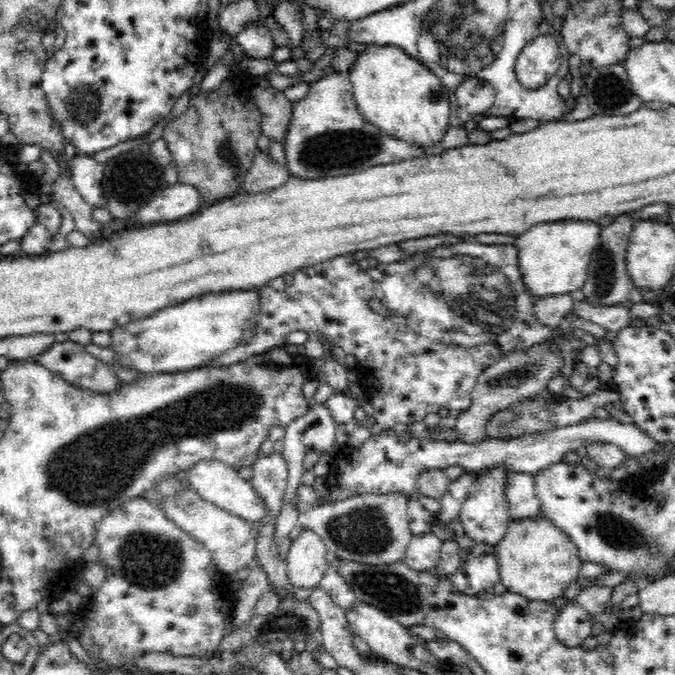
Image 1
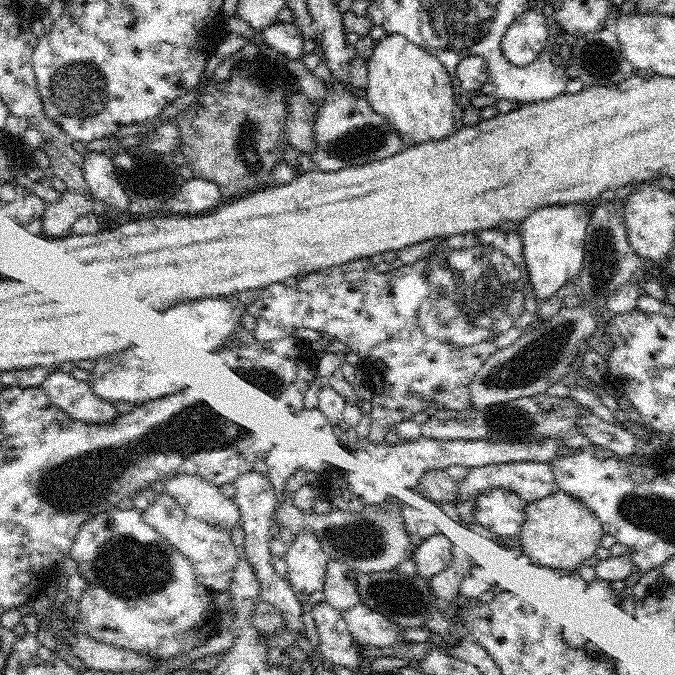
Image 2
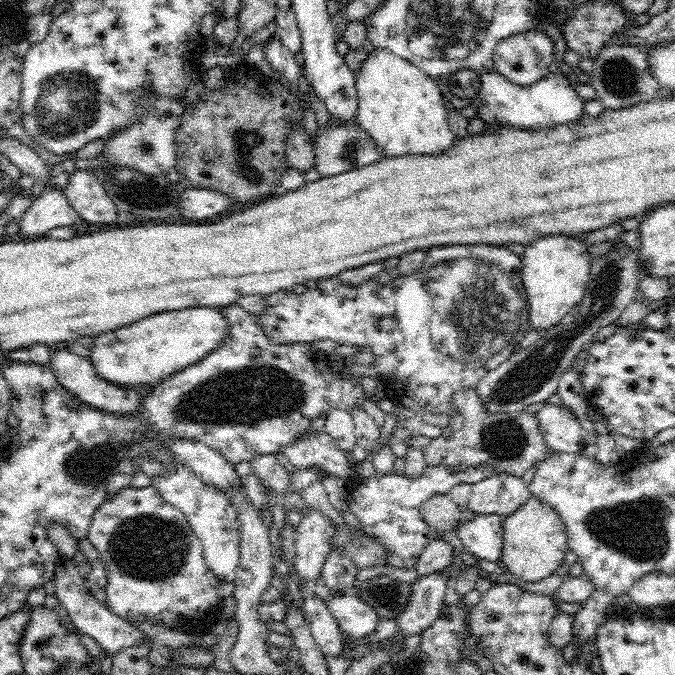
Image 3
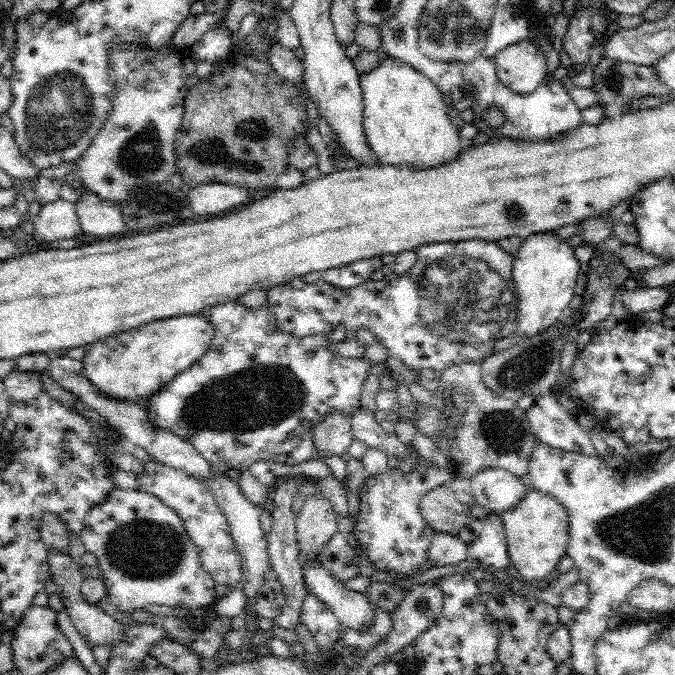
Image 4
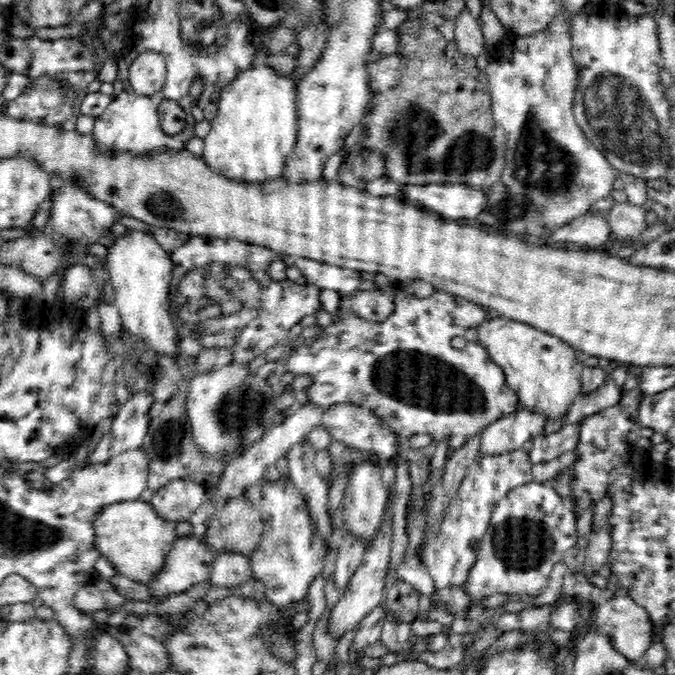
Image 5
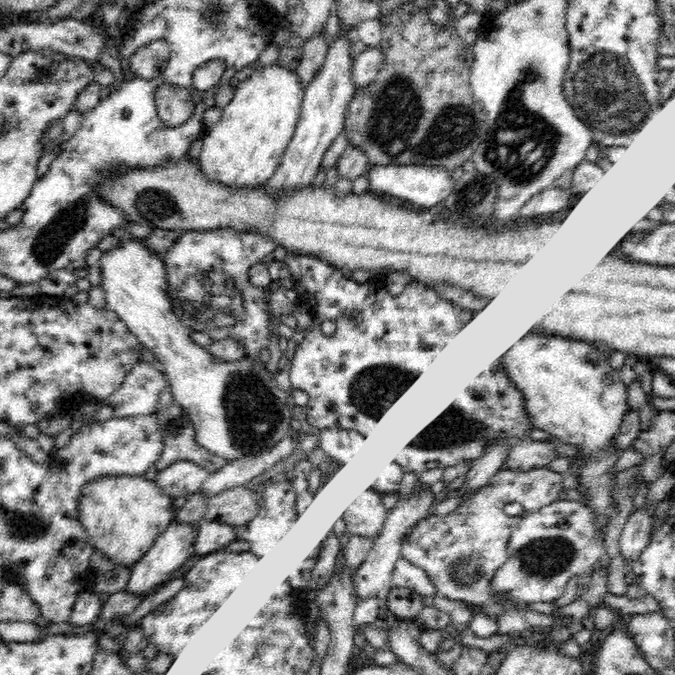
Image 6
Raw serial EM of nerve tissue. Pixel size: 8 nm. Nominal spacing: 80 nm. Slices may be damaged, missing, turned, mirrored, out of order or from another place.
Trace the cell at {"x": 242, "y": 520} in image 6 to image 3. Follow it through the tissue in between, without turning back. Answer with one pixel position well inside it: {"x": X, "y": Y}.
{"x": 440, "y": 512}

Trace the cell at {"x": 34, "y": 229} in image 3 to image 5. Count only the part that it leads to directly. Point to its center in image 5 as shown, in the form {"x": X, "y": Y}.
{"x": 626, "y": 223}

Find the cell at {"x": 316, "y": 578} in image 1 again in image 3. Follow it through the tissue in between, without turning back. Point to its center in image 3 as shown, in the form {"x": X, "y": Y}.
{"x": 312, "y": 544}

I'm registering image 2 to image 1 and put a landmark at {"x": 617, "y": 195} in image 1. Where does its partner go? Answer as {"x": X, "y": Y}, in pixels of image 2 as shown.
{"x": 610, "y": 168}

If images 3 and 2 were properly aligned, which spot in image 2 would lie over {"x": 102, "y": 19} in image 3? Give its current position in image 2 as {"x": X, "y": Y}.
{"x": 109, "y": 5}

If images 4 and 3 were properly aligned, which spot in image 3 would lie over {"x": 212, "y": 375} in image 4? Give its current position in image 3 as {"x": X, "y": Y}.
{"x": 217, "y": 368}

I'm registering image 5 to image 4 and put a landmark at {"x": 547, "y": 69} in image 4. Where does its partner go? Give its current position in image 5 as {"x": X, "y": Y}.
{"x": 125, "y": 77}

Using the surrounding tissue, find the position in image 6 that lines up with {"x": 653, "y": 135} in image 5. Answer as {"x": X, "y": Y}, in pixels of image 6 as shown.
{"x": 632, "y": 104}

